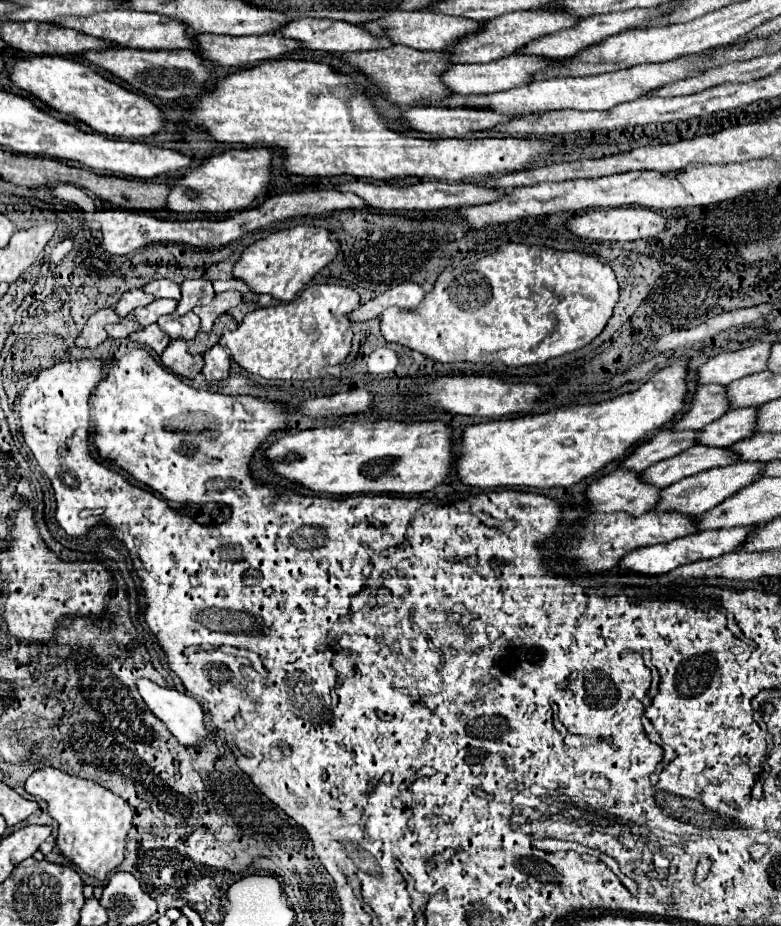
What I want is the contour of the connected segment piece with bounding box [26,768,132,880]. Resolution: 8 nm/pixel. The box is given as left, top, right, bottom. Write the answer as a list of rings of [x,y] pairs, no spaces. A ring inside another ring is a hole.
[[[40,768],[26,780],[26,792],[48,802],[48,814],[58,822],[58,848],[74,866],[104,880],[124,860],[126,834],[132,826],[130,806],[96,782],[70,776],[56,768]]]

